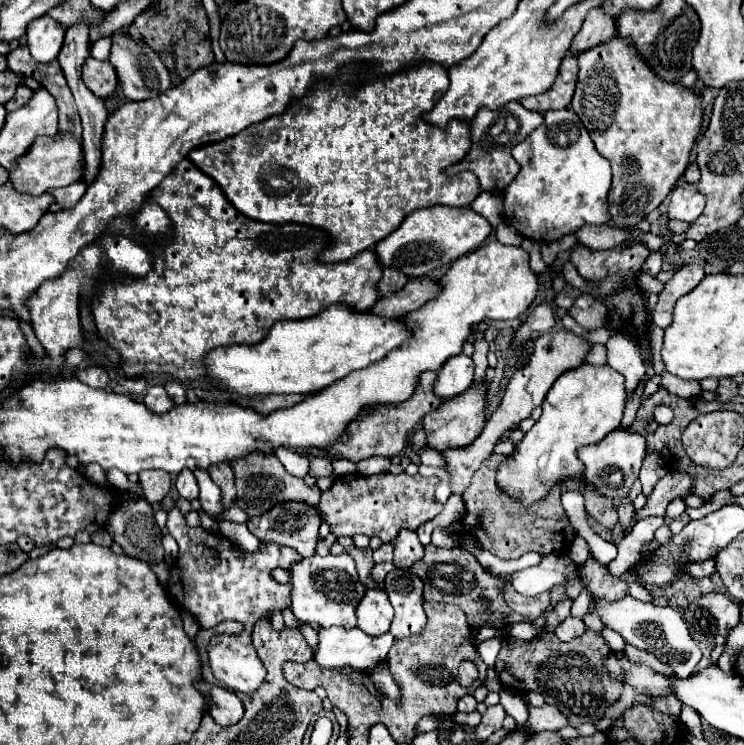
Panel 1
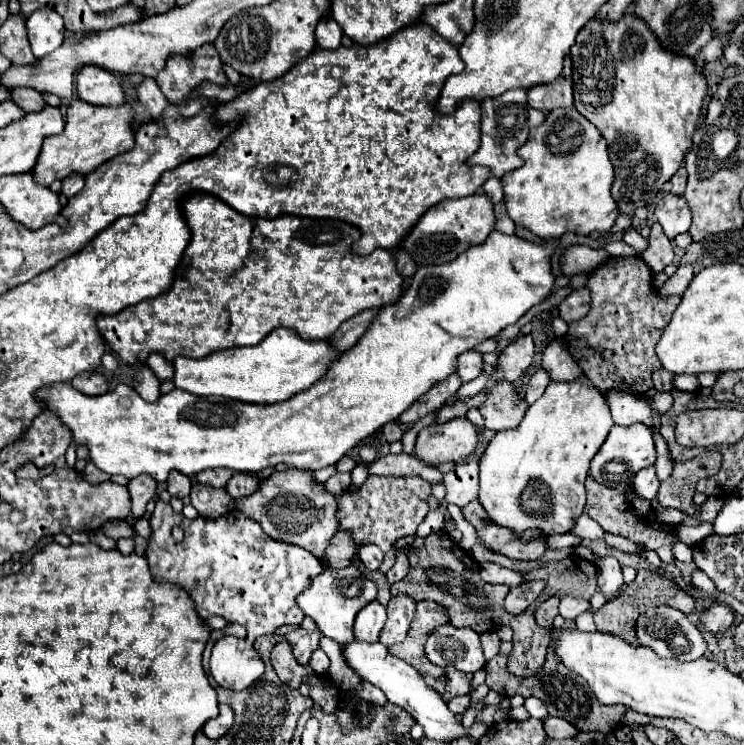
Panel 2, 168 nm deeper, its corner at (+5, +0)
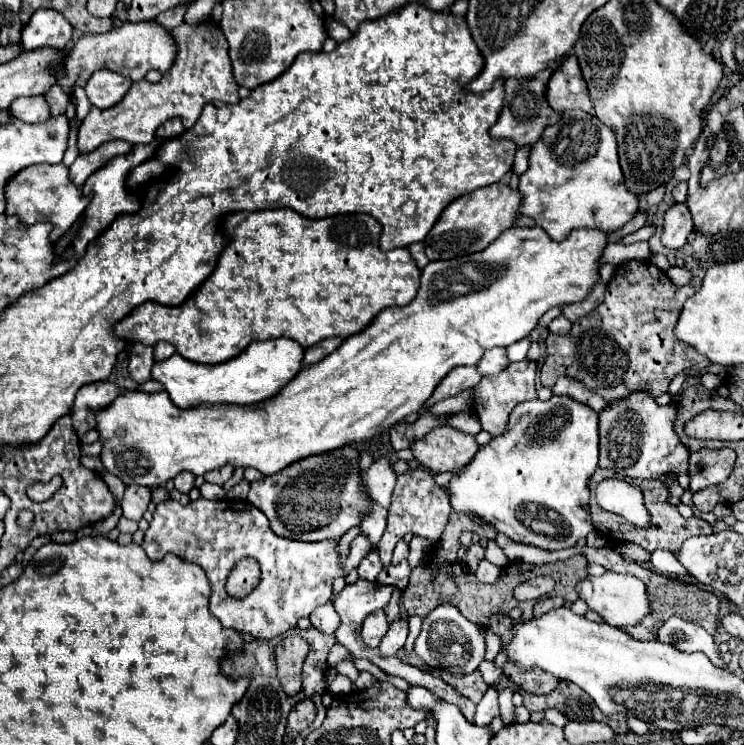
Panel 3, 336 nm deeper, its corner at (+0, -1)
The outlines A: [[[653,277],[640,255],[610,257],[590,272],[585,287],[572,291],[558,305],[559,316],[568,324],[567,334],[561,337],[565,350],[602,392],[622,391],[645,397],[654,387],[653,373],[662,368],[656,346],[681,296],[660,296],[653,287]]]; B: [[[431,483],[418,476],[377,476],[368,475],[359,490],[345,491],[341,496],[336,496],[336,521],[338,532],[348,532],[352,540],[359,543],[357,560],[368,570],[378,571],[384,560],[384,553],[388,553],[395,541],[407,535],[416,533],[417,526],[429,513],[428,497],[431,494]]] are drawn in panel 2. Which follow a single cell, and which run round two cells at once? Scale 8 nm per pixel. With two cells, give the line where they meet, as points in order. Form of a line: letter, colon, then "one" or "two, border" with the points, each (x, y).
A: two, border (586, 285), (590, 293), (588, 310), (584, 316), (568, 324)
B: two, border (360, 546), (372, 543), (383, 554)

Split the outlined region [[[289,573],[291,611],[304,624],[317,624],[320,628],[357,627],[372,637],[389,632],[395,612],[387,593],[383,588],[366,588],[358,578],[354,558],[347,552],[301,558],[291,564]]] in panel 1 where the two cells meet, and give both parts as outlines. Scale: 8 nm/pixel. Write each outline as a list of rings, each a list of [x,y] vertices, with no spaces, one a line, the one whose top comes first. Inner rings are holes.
[[[347,552],[326,556],[314,554],[312,557],[301,558],[300,561],[291,564],[289,573],[290,607],[297,619],[304,624],[320,625],[320,628],[357,627],[356,607],[364,597],[366,586],[358,578],[357,565],[351,555]]]
[[[366,588],[356,607],[357,628],[372,637],[389,632],[395,615],[393,608],[383,588]]]

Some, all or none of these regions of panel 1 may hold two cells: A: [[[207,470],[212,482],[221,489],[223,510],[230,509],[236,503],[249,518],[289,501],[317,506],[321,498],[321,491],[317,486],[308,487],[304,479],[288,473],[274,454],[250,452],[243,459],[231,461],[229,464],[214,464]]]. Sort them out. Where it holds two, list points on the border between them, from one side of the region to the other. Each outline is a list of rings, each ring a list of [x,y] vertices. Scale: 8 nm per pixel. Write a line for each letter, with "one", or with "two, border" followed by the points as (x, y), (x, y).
A: two, border (230, 463), (229, 466), (233, 473), (236, 492), (235, 502)

